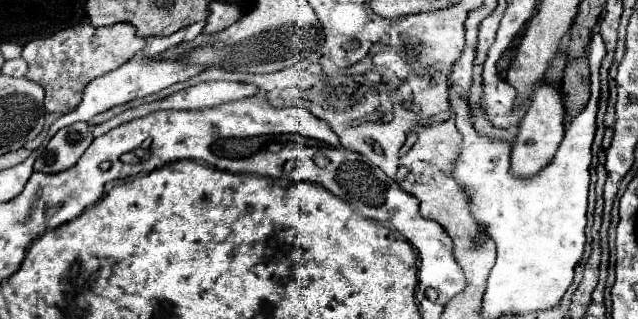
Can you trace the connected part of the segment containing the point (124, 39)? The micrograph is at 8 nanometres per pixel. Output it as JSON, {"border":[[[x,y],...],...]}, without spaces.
{"border":[[[79,23],[51,37],[37,37],[29,41],[23,47],[23,59],[29,63],[27,77],[45,89],[45,109],[49,113],[69,113],[79,105],[81,95],[93,77],[117,69],[135,53],[139,53],[143,45],[145,39],[137,37],[135,29],[129,23],[97,29],[89,23]]]}

